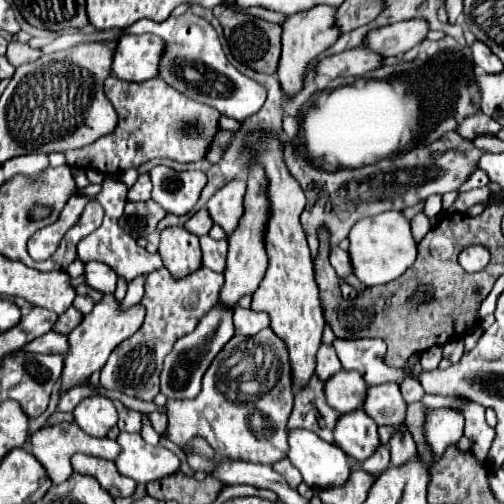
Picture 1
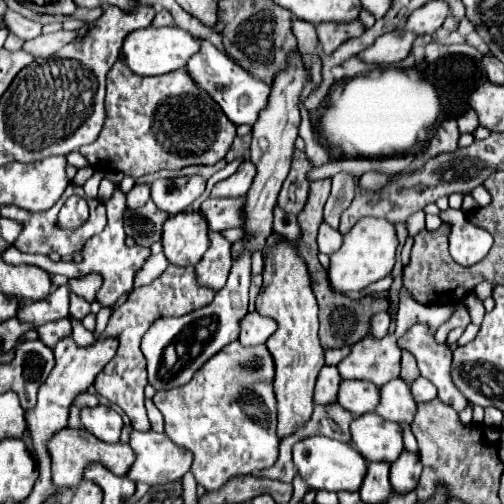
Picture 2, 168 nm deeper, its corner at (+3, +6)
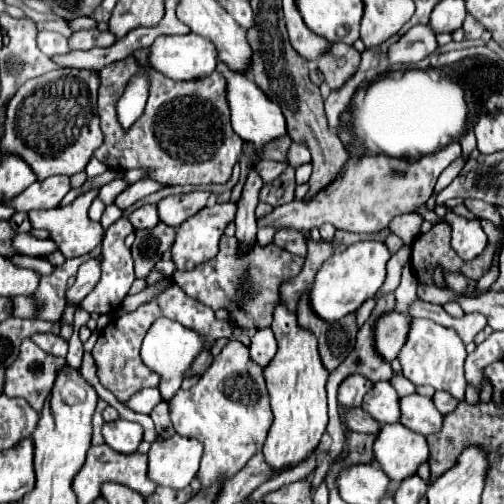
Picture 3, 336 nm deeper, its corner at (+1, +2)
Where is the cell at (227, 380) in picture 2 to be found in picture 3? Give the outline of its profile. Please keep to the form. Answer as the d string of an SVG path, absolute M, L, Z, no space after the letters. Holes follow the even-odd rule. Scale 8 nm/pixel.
M230 340L222 348L222 352L214 358L214 362L208 366L208 370L202 374L202 378L198 380L198 384L194 388L178 390L168 400L168 408L170 408L170 418L176 434L192 436L198 442L202 442L202 446L204 446L202 464L196 474L202 488L216 484L220 478L228 480L236 472L240 472L248 464L248 460L256 452L262 450L266 432L272 424L272 410L270 410L270 402L268 402L268 390L266 390L266 382L262 376L262 368L258 364L254 364L254 360L250 360L248 348L238 340Z

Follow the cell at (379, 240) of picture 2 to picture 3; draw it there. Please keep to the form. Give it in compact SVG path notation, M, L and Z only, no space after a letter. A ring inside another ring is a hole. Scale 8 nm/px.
M362 240L348 246L344 252L330 256L318 270L314 284L310 288L314 312L324 320L340 320L348 312L358 310L384 284L386 262L390 260L390 256L392 254L388 246L378 240Z

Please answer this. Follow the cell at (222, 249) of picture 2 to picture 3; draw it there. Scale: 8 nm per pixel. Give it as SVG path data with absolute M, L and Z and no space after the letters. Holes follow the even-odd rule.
M222 236L220 238L220 252L208 260L206 264L200 264L198 268L190 272L174 272L176 284L198 302L210 306L212 310L218 308L230 308L234 320L238 320L240 328L266 328L272 322L272 310L278 302L280 294L280 282L296 276L304 264L302 256L290 254L284 248L278 248L274 244L268 244L266 248L260 248L256 244L254 248L254 274L250 272L250 258L236 256L236 238Z

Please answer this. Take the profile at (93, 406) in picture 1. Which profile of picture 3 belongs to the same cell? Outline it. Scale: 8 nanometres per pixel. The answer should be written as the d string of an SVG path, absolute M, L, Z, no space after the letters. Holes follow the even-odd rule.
M114 420L114 422L106 422L102 426L102 436L104 436L104 442L114 448L116 452L122 452L122 454L132 454L140 440L142 440L142 426L140 424L134 424L134 422L128 422L128 420Z

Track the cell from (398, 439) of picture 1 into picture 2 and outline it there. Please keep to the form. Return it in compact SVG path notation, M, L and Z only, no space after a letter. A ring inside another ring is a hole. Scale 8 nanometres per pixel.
M408 450L402 452L402 456L392 464L390 468L390 482L394 492L412 492L418 486L418 478L422 472L422 464L416 454L410 454Z

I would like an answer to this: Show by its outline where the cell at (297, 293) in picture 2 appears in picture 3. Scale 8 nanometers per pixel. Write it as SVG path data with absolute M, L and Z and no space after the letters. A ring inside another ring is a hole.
M282 298L274 308L274 320L270 328L274 330L274 336L278 340L278 352L264 368L266 388L270 394L270 406L274 414L274 424L264 442L264 458L272 468L282 468L306 460L316 450L326 430L328 370L322 366L316 336L298 324L296 312L288 310Z

